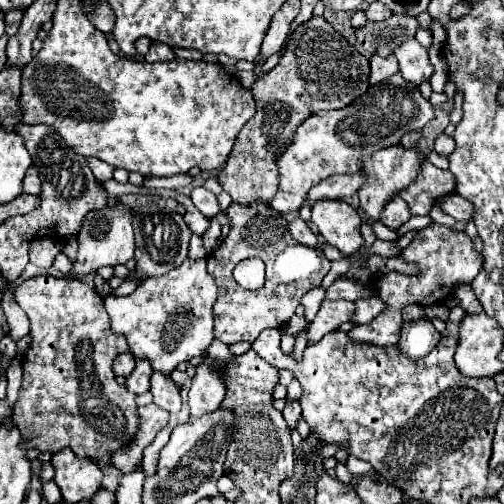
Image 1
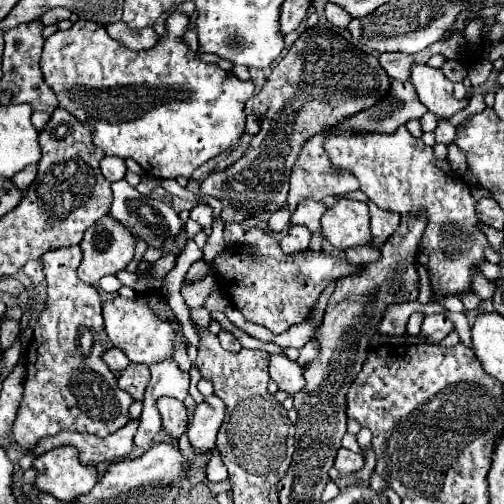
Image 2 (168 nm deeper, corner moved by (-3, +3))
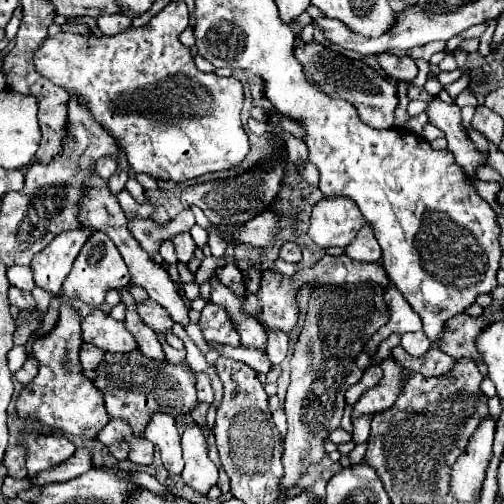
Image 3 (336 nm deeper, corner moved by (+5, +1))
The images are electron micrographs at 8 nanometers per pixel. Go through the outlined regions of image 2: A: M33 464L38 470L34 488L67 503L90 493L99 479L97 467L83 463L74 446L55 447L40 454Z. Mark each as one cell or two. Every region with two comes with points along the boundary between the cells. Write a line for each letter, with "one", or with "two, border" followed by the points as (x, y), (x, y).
A: one

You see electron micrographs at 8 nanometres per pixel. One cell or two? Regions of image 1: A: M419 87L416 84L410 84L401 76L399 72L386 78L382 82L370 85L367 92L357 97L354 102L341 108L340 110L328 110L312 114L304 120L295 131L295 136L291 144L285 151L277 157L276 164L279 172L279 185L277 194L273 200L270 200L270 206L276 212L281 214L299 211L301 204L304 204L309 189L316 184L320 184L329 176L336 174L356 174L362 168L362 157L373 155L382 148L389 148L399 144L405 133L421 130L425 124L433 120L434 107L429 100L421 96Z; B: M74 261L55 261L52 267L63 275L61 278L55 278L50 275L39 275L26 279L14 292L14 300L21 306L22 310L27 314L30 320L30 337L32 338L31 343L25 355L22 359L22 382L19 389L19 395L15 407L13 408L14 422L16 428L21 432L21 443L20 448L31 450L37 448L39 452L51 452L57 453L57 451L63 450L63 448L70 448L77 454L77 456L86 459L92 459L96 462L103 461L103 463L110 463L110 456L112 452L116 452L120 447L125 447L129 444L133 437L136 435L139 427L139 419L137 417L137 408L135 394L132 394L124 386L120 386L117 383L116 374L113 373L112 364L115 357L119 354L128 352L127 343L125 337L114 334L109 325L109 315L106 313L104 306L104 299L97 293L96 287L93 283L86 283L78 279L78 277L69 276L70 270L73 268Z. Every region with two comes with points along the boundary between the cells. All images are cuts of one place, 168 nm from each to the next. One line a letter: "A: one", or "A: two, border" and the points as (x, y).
A: one
B: one

